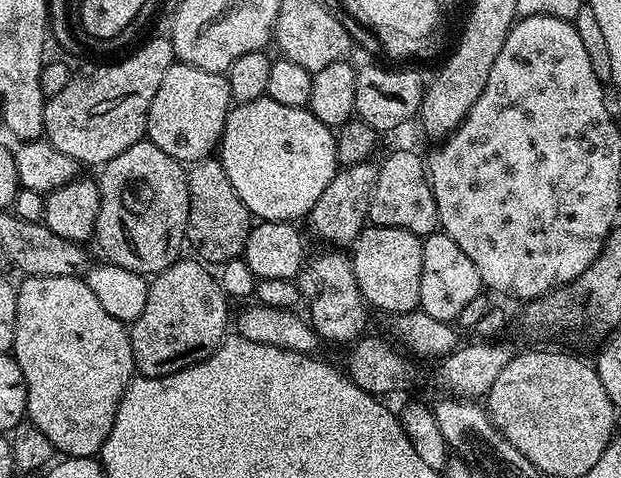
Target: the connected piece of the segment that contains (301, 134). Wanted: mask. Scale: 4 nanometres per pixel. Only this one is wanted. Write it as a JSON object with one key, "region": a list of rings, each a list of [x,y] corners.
{"region":[[[269,96],[256,102],[234,104],[226,116],[226,125],[220,141],[220,159],[236,194],[250,211],[251,217],[263,220],[298,222],[309,217],[320,194],[328,190],[328,182],[340,170],[335,133],[320,118],[312,115],[309,107],[280,106]]]}

